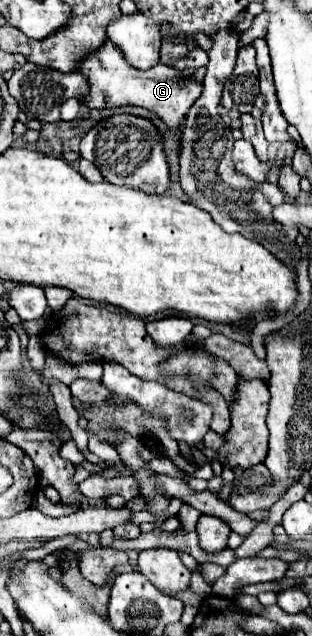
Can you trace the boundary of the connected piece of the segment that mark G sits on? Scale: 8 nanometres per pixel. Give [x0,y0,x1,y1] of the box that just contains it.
[78,39,202,135]

